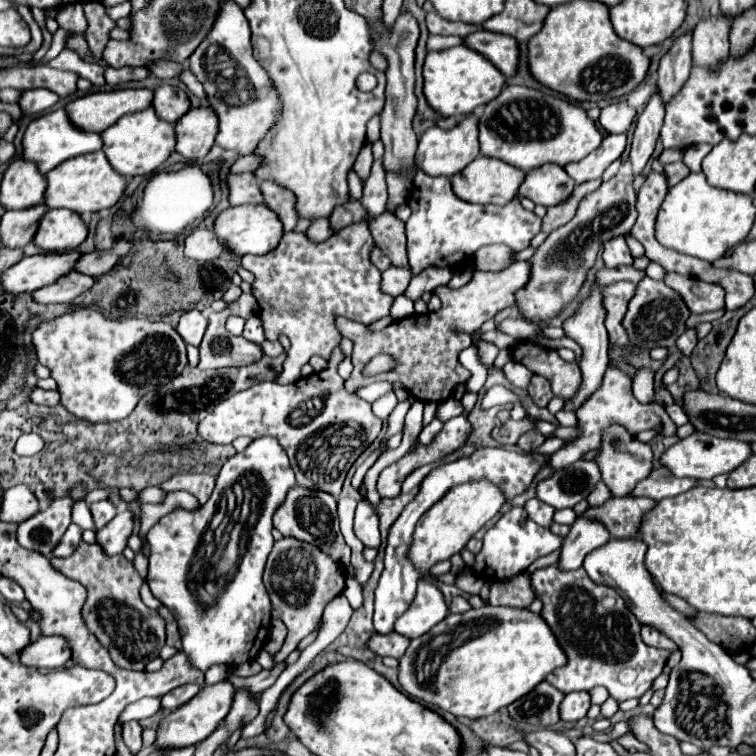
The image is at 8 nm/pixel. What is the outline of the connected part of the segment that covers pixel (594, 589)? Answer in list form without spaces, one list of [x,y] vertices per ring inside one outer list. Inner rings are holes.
[[[556,564],[536,570],[532,574],[532,588],[534,596],[542,602],[540,616],[550,624],[550,630],[568,658],[562,668],[546,676],[546,682],[564,694],[604,686],[616,702],[640,698],[652,688],[652,682],[662,674],[670,652],[650,648],[642,642],[640,624],[616,590],[594,584],[582,568],[560,572]]]

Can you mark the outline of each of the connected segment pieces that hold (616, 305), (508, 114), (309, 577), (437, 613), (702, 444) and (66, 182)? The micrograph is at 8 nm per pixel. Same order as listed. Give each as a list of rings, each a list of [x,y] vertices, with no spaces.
[[[614,282],[602,288],[602,302],[606,310],[604,324],[608,322],[606,330],[610,334],[610,340],[616,344],[628,346],[628,338],[620,322],[622,322],[622,316],[626,314],[626,306],[634,296],[634,292],[636,292],[636,286],[632,282]]]
[[[506,86],[502,94],[494,100],[490,100],[484,106],[484,112],[480,116],[480,154],[498,158],[510,166],[516,166],[524,172],[538,168],[542,164],[558,164],[566,166],[570,162],[578,162],[586,158],[592,150],[596,150],[602,142],[602,134],[594,126],[594,122],[588,118],[586,110],[552,94],[548,88],[528,88],[528,86]]]
[[[290,536],[274,542],[264,568],[264,584],[272,602],[272,618],[282,620],[288,628],[286,642],[274,656],[276,662],[286,660],[288,654],[298,646],[298,642],[318,628],[324,606],[344,590],[344,582],[346,568],[336,560],[330,560],[330,556],[326,556],[314,544],[306,544]]]
[[[420,582],[414,602],[406,610],[406,614],[396,620],[394,632],[412,640],[416,636],[426,634],[432,626],[444,620],[446,614],[448,606],[444,602],[442,592],[432,582]]]
[[[694,432],[688,438],[672,444],[668,450],[662,452],[660,464],[668,468],[674,476],[678,478],[696,478],[696,480],[712,480],[718,474],[728,474],[734,468],[738,468],[748,456],[750,456],[750,446],[746,442],[738,440],[722,440],[704,432]]]
[[[102,150],[94,154],[82,154],[62,162],[60,166],[56,166],[46,174],[46,180],[48,180],[48,188],[46,188],[44,202],[50,208],[68,208],[76,214],[100,212],[104,208],[112,208],[122,198],[128,186],[128,180],[118,172],[114,172],[114,168],[110,166]]]

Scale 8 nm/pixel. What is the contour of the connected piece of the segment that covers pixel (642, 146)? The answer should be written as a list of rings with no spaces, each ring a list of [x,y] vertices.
[[[652,96],[650,102],[646,104],[644,112],[638,116],[636,120],[636,130],[634,130],[634,138],[632,138],[632,148],[630,148],[630,164],[632,164],[632,172],[638,178],[646,166],[646,162],[650,160],[660,128],[662,128],[662,120],[664,120],[664,108],[662,108],[662,100],[660,96]]]

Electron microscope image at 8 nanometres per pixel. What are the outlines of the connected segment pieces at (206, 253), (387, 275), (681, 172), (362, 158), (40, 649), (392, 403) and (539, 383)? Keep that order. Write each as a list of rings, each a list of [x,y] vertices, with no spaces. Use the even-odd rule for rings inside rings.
[[[196,228],[188,238],[186,238],[186,248],[184,254],[194,260],[214,260],[218,258],[226,246],[214,236],[214,230],[204,230]]]
[[[390,266],[386,272],[382,272],[382,290],[390,296],[400,296],[408,288],[410,278],[412,278],[410,268]]]
[[[684,162],[668,164],[668,166],[664,166],[664,170],[666,170],[666,176],[668,176],[668,184],[670,184],[670,186],[678,184],[682,178],[686,178],[686,176],[690,174],[690,170],[686,168],[686,164],[684,164]]]
[[[366,142],[358,154],[353,166],[354,171],[362,182],[365,182],[369,177],[373,161],[374,158],[372,155],[371,143]]]
[[[44,636],[20,654],[20,662],[34,668],[62,668],[70,658],[70,646],[62,636]]]
[[[388,392],[386,396],[382,396],[380,400],[376,400],[376,402],[372,404],[372,410],[374,410],[374,414],[376,414],[378,418],[388,420],[388,416],[390,416],[392,410],[396,408],[396,404],[398,404],[398,400],[396,400],[394,392]]]
[[[532,376],[530,380],[530,386],[528,386],[528,396],[532,398],[532,402],[540,408],[548,406],[548,402],[552,400],[552,388],[550,388],[550,382],[542,376]]]

